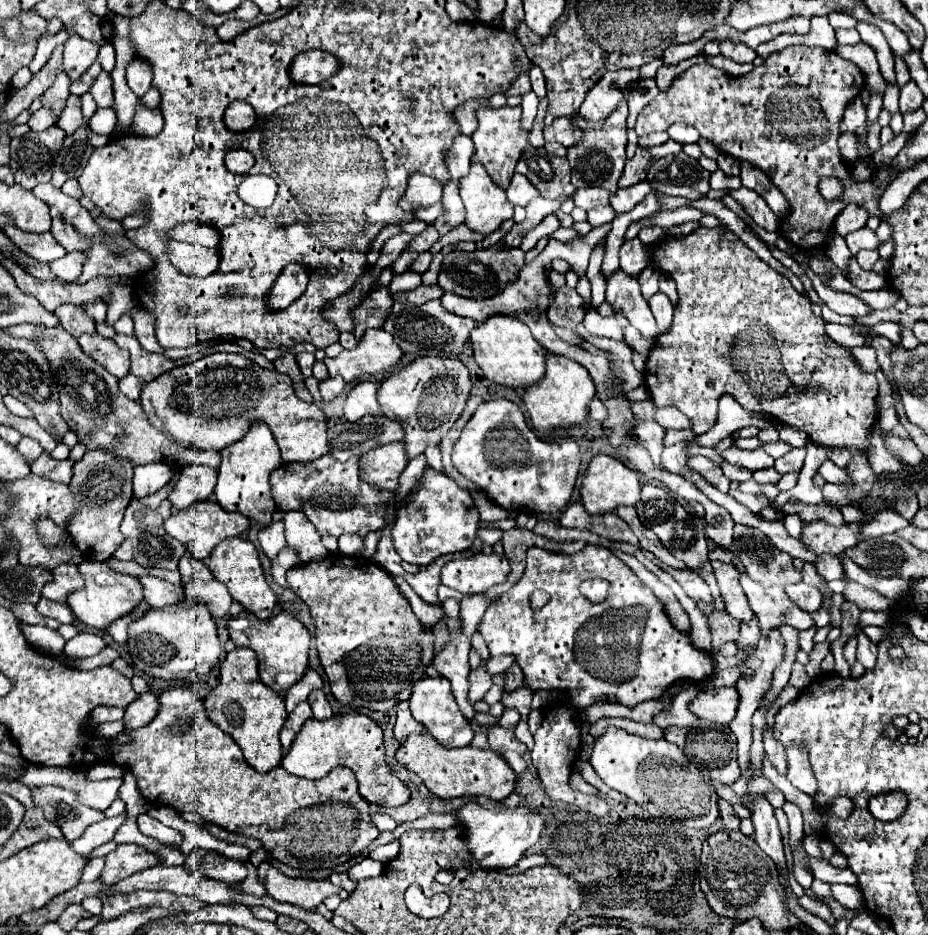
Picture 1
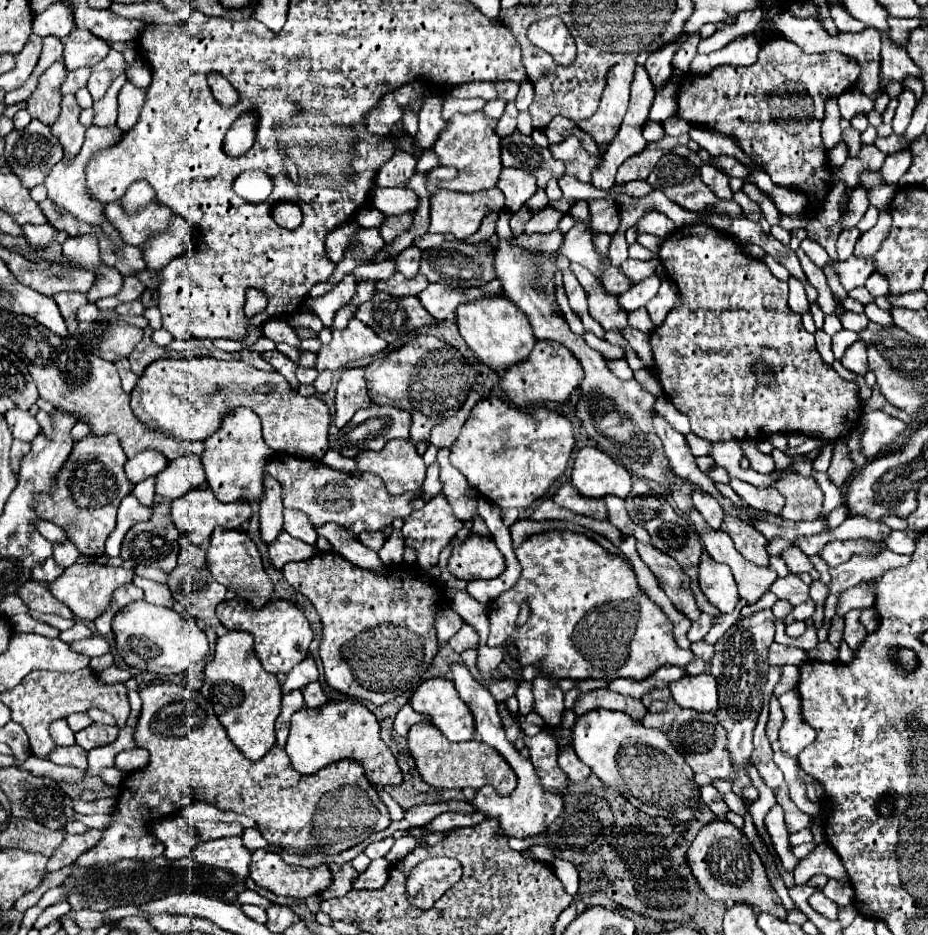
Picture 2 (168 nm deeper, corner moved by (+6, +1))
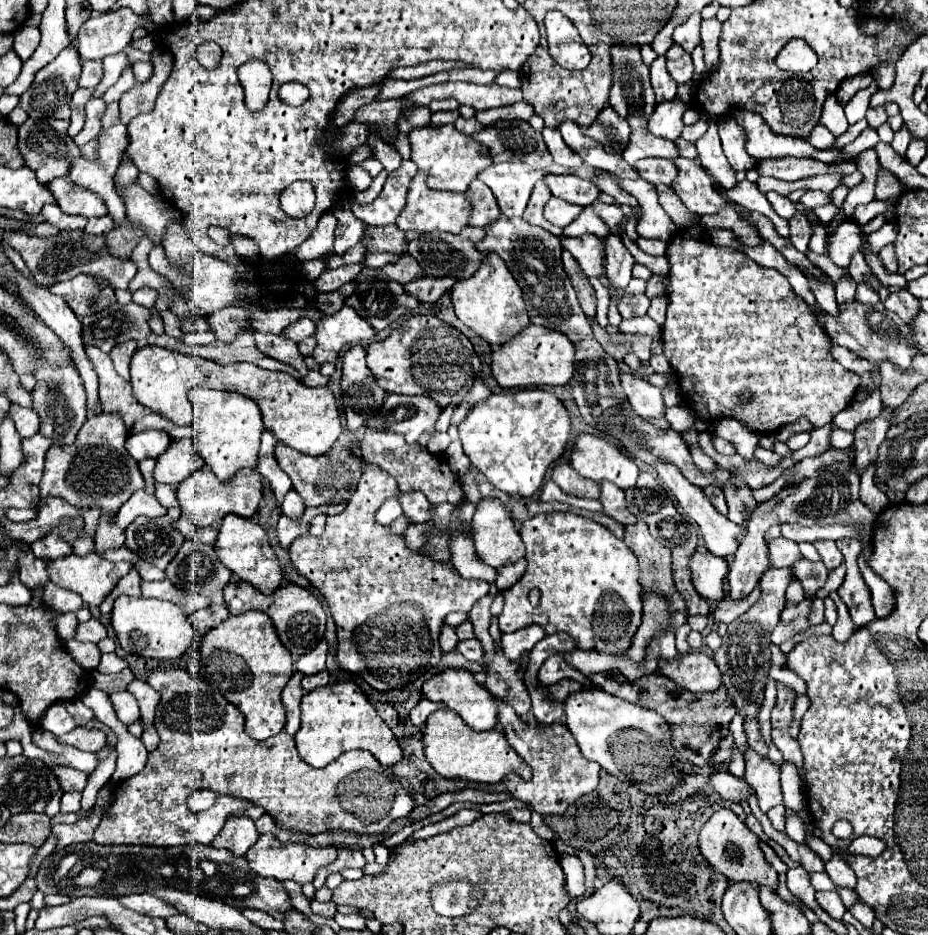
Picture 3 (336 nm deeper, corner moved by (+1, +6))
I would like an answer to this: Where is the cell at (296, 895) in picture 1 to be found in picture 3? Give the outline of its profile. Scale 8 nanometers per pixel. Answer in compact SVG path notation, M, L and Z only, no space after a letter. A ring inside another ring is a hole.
M263 834L247 850L245 858L247 858L251 870L259 876L265 876L265 878L269 876L269 878L275 878L279 882L293 880L297 884L311 884L315 880L315 874L317 874L319 868L329 866L337 860L337 848L333 848L333 846L329 846L329 848L309 848L309 846L301 846L301 844L283 844L273 834Z

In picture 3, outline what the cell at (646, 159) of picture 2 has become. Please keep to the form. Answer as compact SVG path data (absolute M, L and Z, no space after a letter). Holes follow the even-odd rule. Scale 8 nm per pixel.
M643 158L635 164L635 170L639 172L641 178L645 178L651 184L667 184L671 186L671 182L677 178L677 168L671 160L663 160L663 158Z

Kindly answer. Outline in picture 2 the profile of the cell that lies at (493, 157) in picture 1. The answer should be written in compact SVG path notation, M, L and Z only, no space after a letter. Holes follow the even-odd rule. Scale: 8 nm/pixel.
M480 111L470 115L454 115L446 127L440 131L436 143L432 145L432 151L438 157L438 163L442 167L454 167L458 175L452 181L438 183L438 187L446 187L448 191L460 191L460 193L476 193L482 189L490 189L496 185L498 175L502 171L500 155L498 155L498 143L500 137L494 133L494 119L484 117Z

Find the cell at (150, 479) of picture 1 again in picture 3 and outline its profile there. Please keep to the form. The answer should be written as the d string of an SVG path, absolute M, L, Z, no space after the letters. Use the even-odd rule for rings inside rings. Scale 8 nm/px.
M145 430L141 434L129 436L125 442L125 448L139 462L143 458L157 460L159 454L163 454L163 450L167 450L169 444L171 444L171 438L161 430Z

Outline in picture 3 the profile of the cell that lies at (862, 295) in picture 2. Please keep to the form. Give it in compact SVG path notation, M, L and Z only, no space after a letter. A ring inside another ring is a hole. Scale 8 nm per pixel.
M857 252L857 254L851 258L849 272L851 272L851 276L853 276L853 280L855 280L857 284L867 284L867 286L873 288L873 292L879 292L879 290L881 290L881 282L879 282L877 276L871 272L871 268L869 268L869 264L865 262L865 258L863 258L861 252Z

